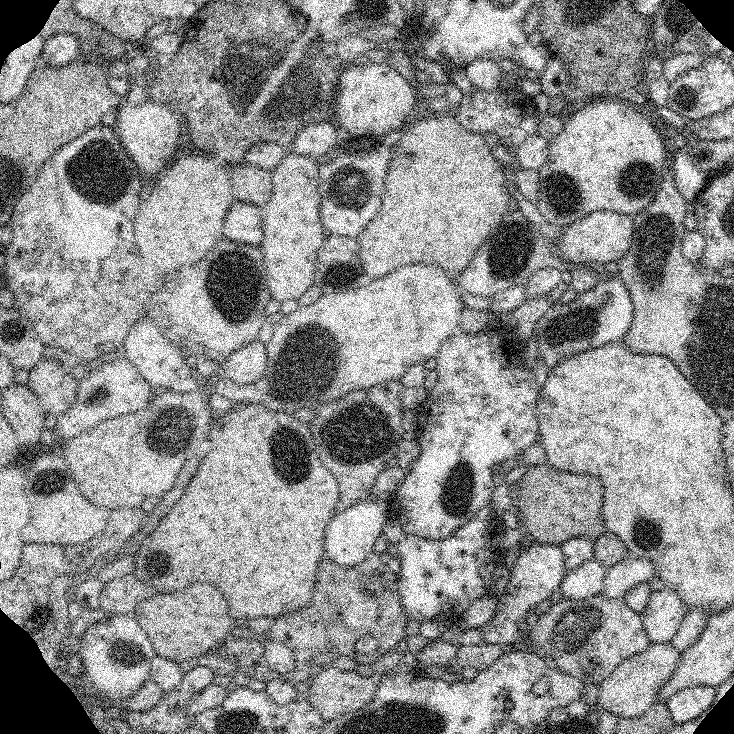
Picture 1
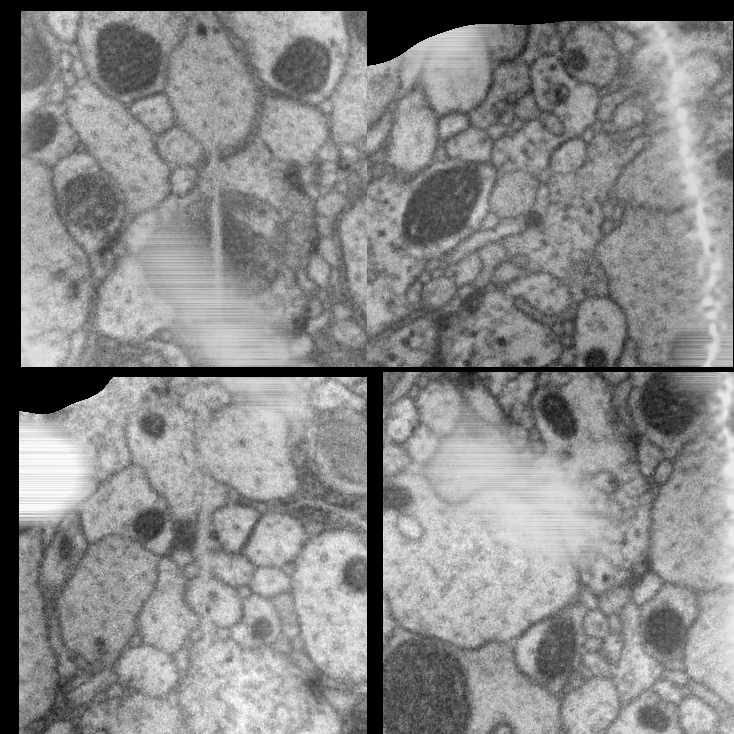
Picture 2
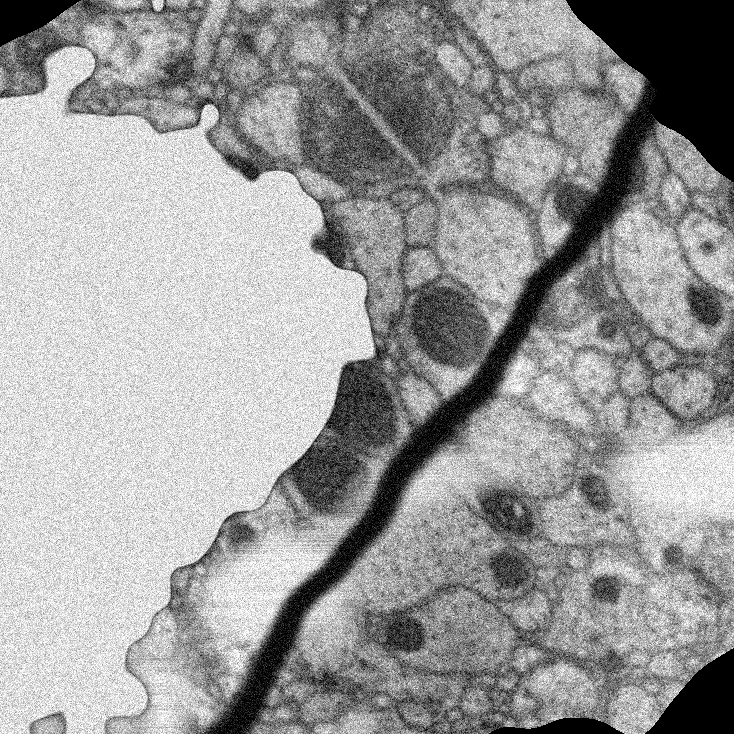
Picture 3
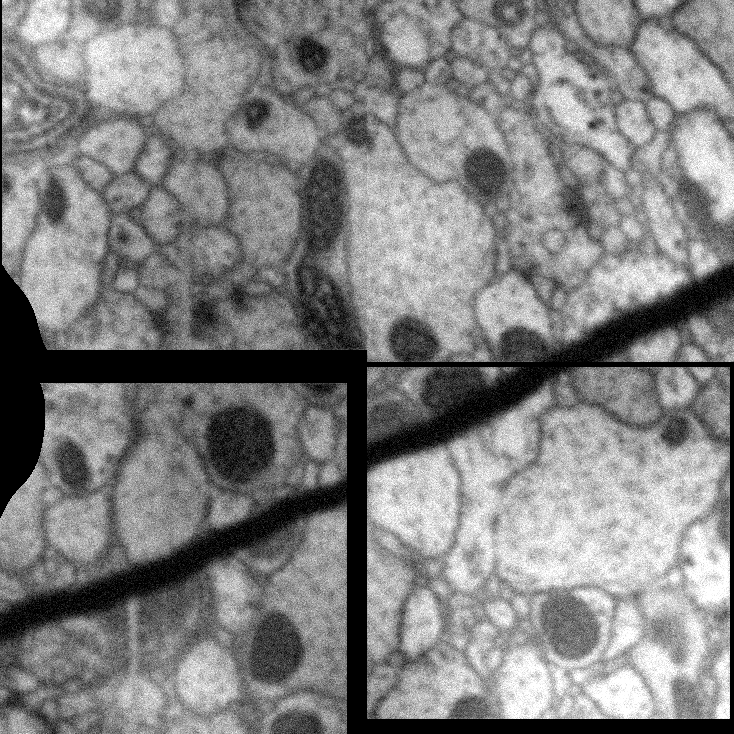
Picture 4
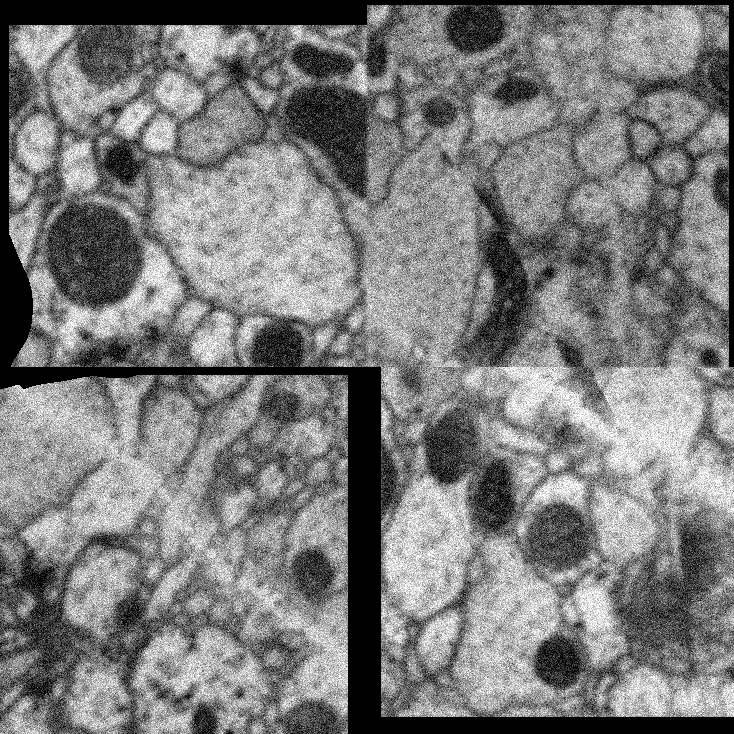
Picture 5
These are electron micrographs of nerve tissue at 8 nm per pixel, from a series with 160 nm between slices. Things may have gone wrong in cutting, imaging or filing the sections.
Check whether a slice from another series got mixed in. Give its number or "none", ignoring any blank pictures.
none

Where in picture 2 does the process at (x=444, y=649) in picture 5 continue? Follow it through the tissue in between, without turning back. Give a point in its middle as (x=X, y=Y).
(x=697, y=718)

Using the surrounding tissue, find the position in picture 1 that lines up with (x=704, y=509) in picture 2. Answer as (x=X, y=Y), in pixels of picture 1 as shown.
(x=401, y=323)

